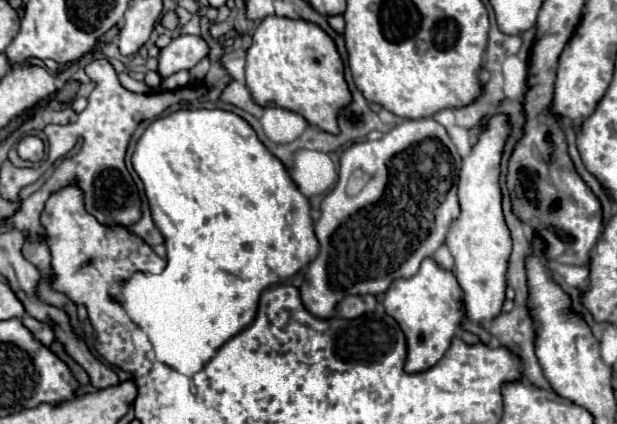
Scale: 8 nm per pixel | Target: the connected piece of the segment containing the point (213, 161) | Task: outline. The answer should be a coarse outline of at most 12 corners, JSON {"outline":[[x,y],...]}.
{"outline":[[179,109],[131,163],[165,239],[109,297],[195,375],[317,255],[239,115]]}

